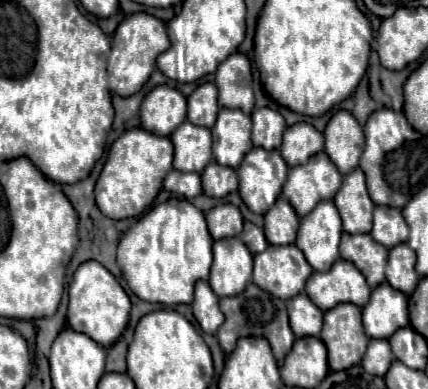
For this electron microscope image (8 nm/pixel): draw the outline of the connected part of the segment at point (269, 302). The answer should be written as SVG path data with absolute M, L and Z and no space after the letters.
M249 283L243 293L233 295L233 297L223 297L221 299L221 311L225 313L225 323L221 325L217 339L219 339L225 353L231 353L235 349L235 343L239 337L247 337L247 335L265 337L271 343L271 349L273 349L273 353L281 365L281 361L285 359L285 355L289 353L289 349L293 347L293 341L295 341L293 331L289 329L285 301L281 301L281 299L265 293L261 287Z

